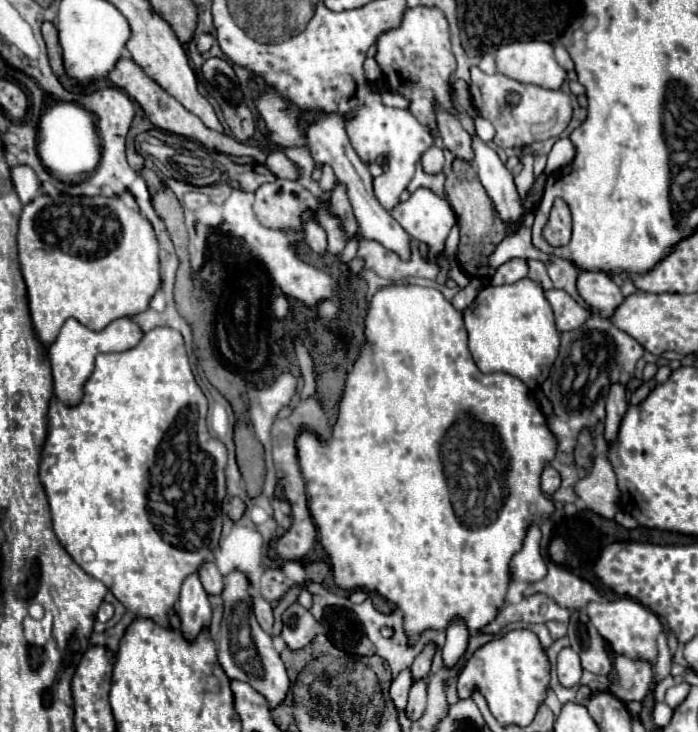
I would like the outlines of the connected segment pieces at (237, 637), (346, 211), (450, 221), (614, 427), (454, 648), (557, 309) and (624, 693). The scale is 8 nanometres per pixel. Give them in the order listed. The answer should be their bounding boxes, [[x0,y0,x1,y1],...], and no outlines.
[[218,571,290,709],[328,183,358,239],[390,187,456,257],[604,387,628,445],[442,621,468,667],[544,289,588,331],[614,655,654,703]]

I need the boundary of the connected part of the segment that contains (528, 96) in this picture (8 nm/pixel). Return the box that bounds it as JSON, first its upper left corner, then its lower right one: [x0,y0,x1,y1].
[470,67,572,147]

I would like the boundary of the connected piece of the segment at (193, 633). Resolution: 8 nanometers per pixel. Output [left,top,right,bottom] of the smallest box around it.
[176,573,212,641]

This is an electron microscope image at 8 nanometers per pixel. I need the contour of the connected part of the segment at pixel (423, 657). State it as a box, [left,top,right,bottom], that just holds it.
[410,645,434,683]

